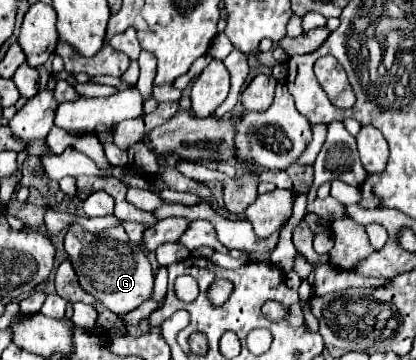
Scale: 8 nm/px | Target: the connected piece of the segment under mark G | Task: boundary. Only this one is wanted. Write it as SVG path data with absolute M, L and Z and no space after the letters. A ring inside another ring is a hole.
M72 223L64 237L64 249L74 265L82 289L94 299L102 301L110 311L126 315L152 297L154 275L150 261L142 247L128 239L124 227L110 227L100 233L90 233L78 223Z

